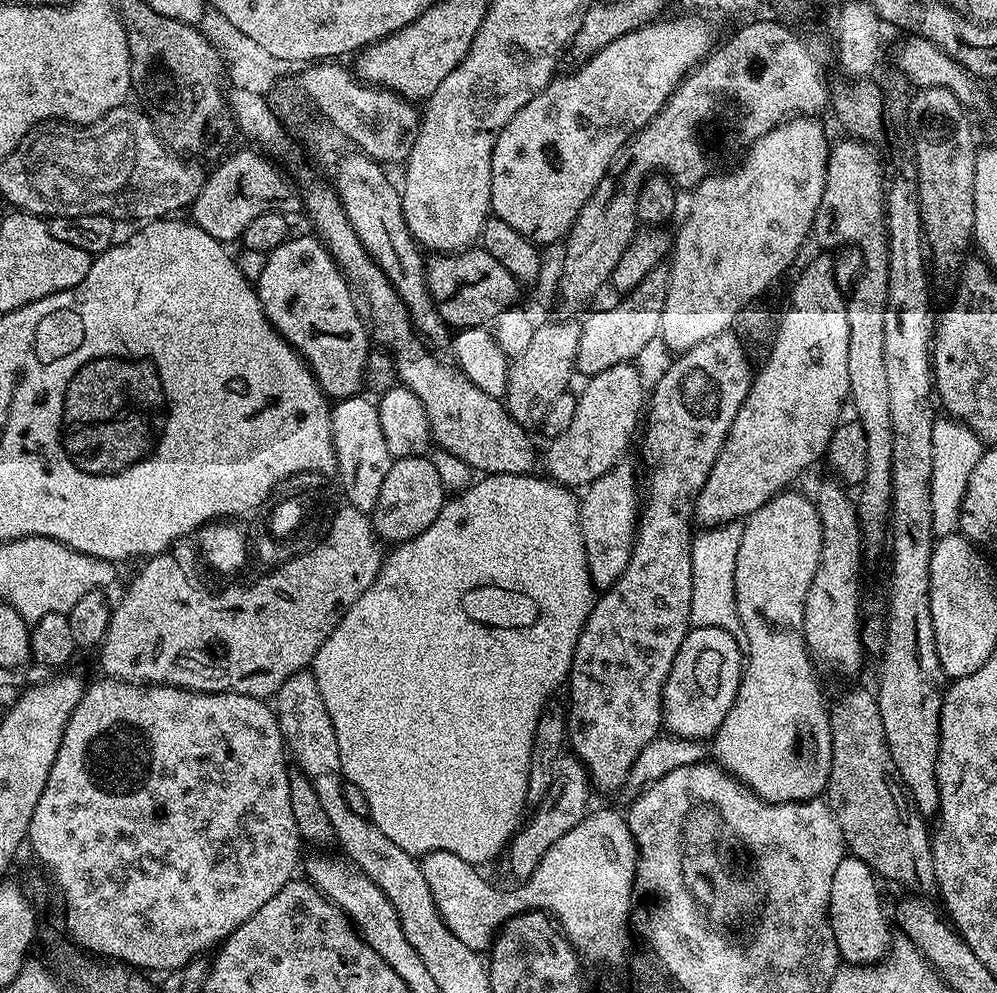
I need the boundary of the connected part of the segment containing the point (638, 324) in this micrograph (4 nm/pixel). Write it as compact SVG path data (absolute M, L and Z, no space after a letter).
M661 266L650 270L640 285L620 298L613 308L604 308L601 312L589 311L580 327L576 372L589 378L612 366L635 361L635 356L642 355L651 346L652 339L655 341L660 335L662 306L666 306L667 293L668 268Z

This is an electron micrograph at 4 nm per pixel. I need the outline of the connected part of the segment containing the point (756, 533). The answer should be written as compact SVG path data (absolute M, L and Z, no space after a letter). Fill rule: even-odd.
M796 490L779 492L773 500L766 502L766 506L754 510L754 514L743 521L735 590L742 640L746 645L746 663L734 706L730 706L730 714L726 714L722 726L710 740L715 763L770 804L798 804L817 799L821 790L828 787L832 761L829 709L826 700L824 704L820 684L816 681L817 669L810 663L810 653L804 642L804 603L822 554L822 522L815 503L802 493L792 491ZM800 732L804 732L805 746L816 752L813 756L800 756Z

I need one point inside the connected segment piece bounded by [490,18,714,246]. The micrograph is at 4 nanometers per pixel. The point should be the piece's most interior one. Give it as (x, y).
(550, 157)

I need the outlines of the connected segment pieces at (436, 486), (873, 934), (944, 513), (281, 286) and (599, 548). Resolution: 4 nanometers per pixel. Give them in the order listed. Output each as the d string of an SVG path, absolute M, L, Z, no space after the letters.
M431 458L393 459L390 474L386 474L386 482L382 482L382 494L378 494L378 502L370 513L372 527L387 543L389 540L389 545L404 544L429 528L434 518L440 516L445 503L446 491Z
M848 854L842 862L838 862L838 870L834 870L834 882L830 882L828 917L838 942L841 961L867 966L887 957L894 933L888 929L890 916L884 913L879 886L876 873L857 856Z
M951 418L937 419L934 426L934 470L930 478L930 510L937 537L950 536L957 531L964 495L981 455L981 440L965 424Z
M312 234L295 236L284 240L282 246L265 255L262 274L255 280L254 287L260 295L266 318L274 325L277 334L304 359L324 395L333 401L345 400L357 395L365 387L364 371L370 351L370 328L358 307L357 297L348 279L324 247L324 241Z
M621 462L616 467L598 477L588 485L580 500L580 529L584 535L584 549L588 555L588 568L592 572L592 582L597 589L607 590L615 584L616 579L626 570L630 562L632 544L636 541L636 525L642 507L641 489L636 489L636 476Z

